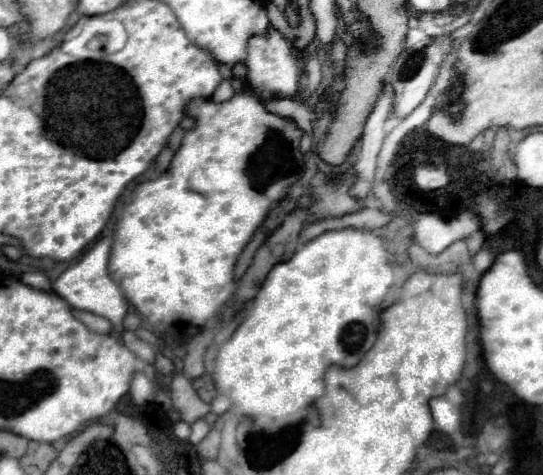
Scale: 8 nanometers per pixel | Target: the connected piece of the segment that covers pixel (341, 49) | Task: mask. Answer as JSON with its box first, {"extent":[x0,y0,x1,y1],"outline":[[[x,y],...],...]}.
{"extent":[330,41,346,75],"outline":[[[340,41],[332,45],[332,55],[330,55],[330,59],[332,59],[334,67],[336,67],[336,73],[340,75],[342,69],[344,69],[344,59],[346,59],[346,47],[344,47]]]}

